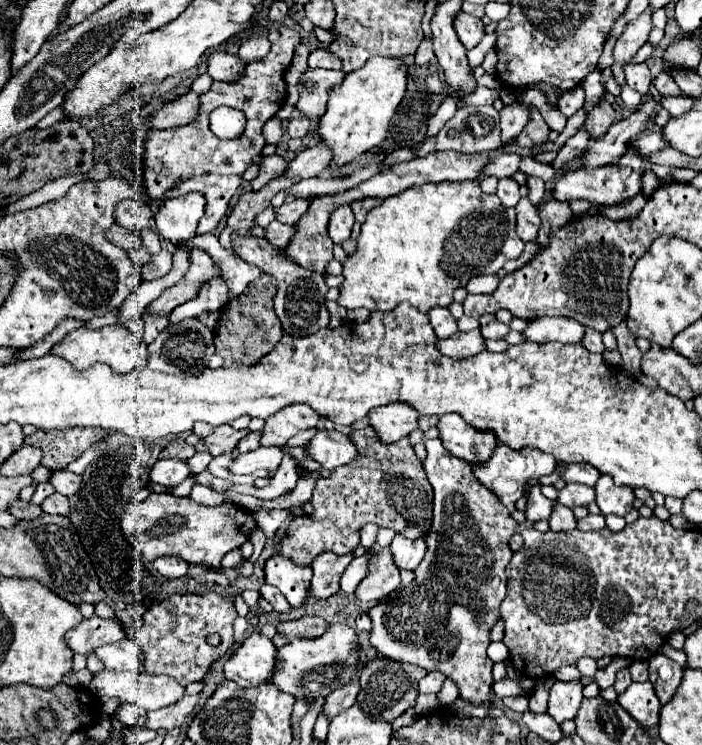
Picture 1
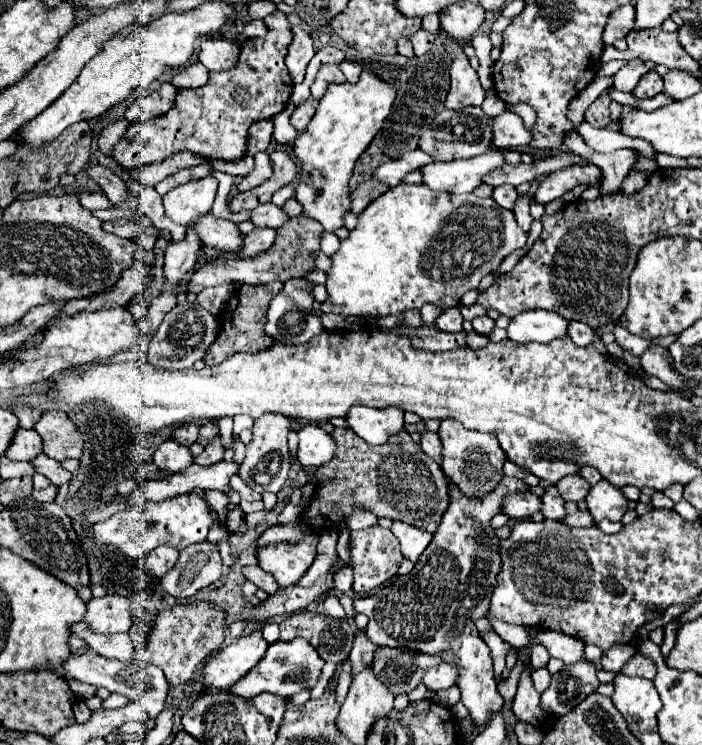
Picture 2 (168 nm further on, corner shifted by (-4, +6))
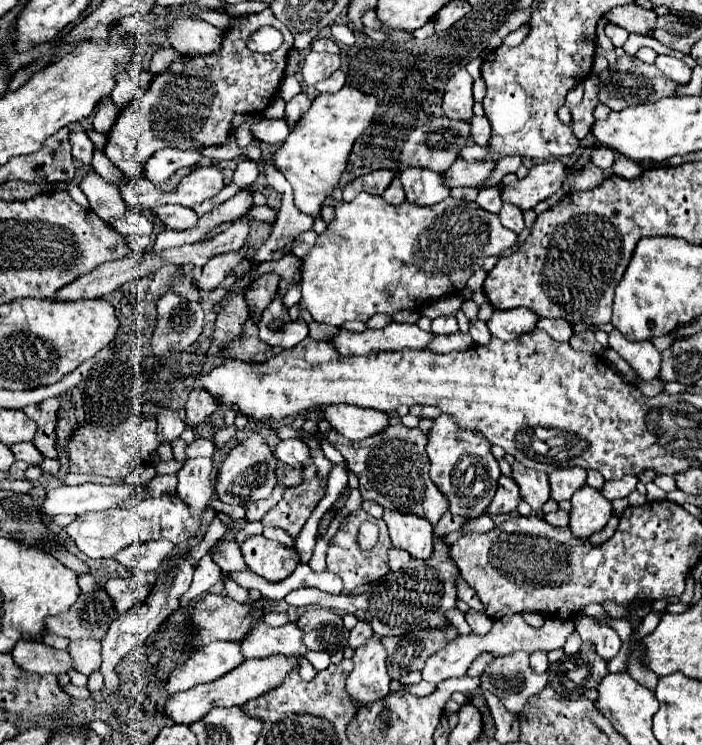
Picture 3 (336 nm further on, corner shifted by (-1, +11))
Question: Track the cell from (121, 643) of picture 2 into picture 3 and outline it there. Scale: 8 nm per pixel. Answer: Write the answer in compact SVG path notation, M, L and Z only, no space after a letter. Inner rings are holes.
M99 586L91 592L79 592L73 608L61 616L45 618L45 626L53 634L65 636L69 640L101 640L109 628L109 622L113 620L113 610L113 600L109 600L109 594Z

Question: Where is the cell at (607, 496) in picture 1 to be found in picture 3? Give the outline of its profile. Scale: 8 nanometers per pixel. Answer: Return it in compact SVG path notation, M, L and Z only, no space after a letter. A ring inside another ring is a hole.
M585 486L585 488L579 488L571 498L567 528L573 532L573 536L585 540L591 534L603 530L611 514L613 514L611 502L603 498L599 490Z

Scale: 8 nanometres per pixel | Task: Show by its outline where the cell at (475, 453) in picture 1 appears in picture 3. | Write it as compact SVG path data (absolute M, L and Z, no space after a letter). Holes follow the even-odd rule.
M441 414L429 432L427 454L431 460L429 476L449 500L449 512L465 518L477 518L485 514L495 496L497 480L501 476L499 466L489 452L489 442L481 434L461 430L455 424L453 416Z

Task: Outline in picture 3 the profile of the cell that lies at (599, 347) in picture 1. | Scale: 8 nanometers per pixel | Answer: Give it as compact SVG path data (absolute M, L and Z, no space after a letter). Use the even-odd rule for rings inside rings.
M541 318L541 322L537 322L537 328L545 330L551 338L561 340L561 342L567 342L571 338L571 334L573 334L571 332L571 324L567 320L563 320L563 318L557 318L557 320Z

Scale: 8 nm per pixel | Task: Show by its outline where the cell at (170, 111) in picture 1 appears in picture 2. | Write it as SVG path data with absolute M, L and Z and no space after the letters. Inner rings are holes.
M162 83L162 87L142 99L136 99L128 109L126 109L126 119L130 123L134 121L148 121L152 117L162 117L164 113L168 113L168 109L172 109L174 97L178 93L178 87L168 83Z

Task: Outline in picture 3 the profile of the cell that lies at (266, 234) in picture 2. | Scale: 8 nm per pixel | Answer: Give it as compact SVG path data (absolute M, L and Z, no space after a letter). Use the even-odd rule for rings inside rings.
M245 248L237 250L237 252L227 252L227 254L219 254L213 256L213 260L209 260L203 266L203 274L195 280L195 286L199 290L213 290L215 286L219 286L231 272L231 268L235 268L245 256Z

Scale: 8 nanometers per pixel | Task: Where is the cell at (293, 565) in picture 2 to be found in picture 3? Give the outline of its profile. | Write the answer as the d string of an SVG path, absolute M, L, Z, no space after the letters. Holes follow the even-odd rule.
M263 536L245 538L241 542L241 552L247 568L269 582L285 580L299 564L295 548L283 548Z

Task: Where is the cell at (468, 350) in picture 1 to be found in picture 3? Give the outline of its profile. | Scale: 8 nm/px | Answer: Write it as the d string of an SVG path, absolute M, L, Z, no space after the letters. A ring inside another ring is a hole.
M391 322L381 330L365 330L365 332L349 332L339 330L339 334L331 340L341 356L349 354L369 354L369 352L385 352L385 350L421 350L433 338L431 332L423 332L417 324L397 324Z

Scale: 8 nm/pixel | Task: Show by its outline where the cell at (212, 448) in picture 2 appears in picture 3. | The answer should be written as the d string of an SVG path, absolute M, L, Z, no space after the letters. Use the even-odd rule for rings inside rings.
M193 458L177 472L177 496L181 496L181 500L197 512L197 516L205 510L213 496L211 468L211 458Z

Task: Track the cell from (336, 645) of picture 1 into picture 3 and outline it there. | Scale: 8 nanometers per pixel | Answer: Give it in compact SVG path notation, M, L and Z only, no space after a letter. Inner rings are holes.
M269 656L263 660L245 660L241 666L237 666L235 670L231 670L229 674L207 682L207 684L199 684L187 692L177 692L171 694L169 700L165 702L165 706L161 708L163 716L171 718L175 724L193 724L197 720L203 720L209 710L213 708L231 708L231 706L241 706L273 688L277 688L277 684L283 682L283 678L289 674L291 668L297 668L297 658L295 656Z

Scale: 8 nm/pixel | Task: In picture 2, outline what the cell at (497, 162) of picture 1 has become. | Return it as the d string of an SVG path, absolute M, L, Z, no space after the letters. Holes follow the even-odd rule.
M492 149L472 159L460 159L450 163L430 163L422 167L424 183L434 191L450 193L472 193L482 185L484 177L504 165L504 153Z

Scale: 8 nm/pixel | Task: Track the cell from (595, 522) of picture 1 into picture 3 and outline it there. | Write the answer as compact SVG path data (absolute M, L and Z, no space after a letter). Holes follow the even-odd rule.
M557 510L557 512L551 512L551 514L545 514L543 516L545 522L549 522L551 526L561 526L565 528L569 524L569 512L563 512L563 510Z

